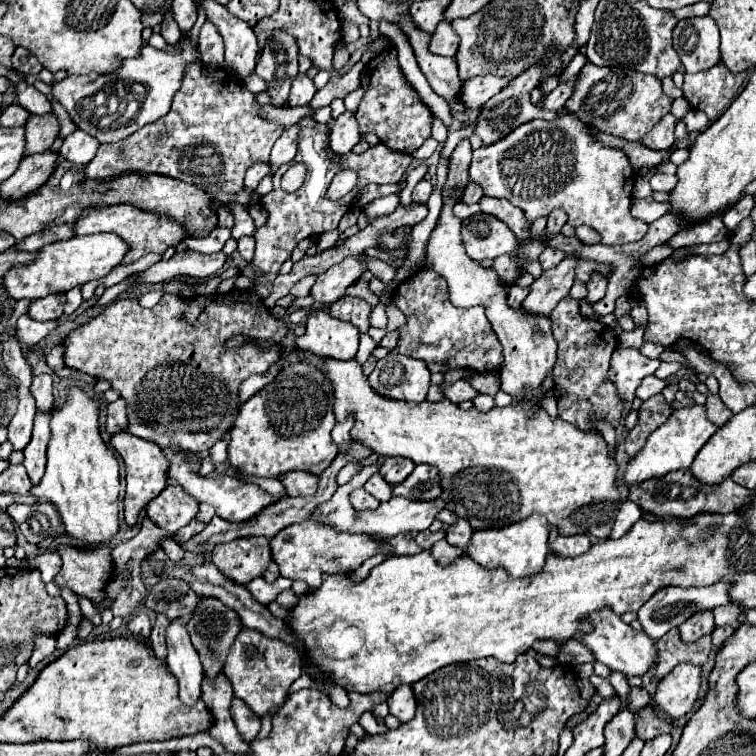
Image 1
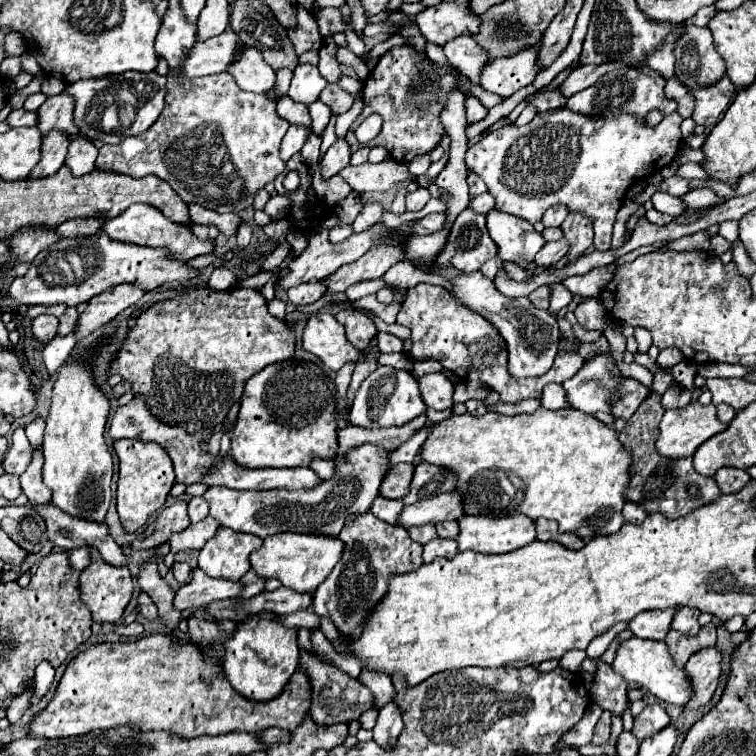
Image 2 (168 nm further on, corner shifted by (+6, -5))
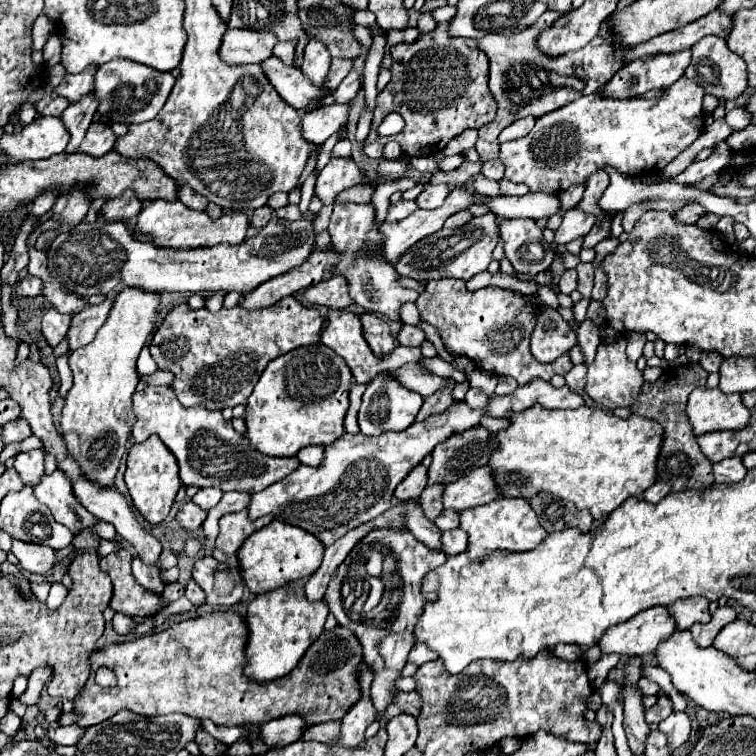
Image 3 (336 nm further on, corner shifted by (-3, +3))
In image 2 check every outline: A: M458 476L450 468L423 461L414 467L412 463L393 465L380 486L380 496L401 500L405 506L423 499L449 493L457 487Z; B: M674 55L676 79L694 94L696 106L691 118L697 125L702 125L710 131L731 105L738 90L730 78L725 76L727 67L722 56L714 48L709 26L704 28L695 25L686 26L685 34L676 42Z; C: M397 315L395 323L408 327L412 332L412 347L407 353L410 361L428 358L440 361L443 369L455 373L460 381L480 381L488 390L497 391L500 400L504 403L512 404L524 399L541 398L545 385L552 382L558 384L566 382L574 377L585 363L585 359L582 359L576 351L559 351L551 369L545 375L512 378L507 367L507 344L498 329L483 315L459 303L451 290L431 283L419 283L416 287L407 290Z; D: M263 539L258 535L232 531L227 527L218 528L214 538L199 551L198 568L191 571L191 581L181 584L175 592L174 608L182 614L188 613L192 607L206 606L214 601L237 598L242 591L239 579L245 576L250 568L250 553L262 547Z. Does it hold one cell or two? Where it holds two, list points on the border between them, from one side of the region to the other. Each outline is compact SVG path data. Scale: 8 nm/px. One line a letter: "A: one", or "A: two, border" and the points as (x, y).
A: two, border (415, 467), (409, 484), (409, 490), (401, 500)
B: two, border (725, 76), (713, 85), (697, 89), (693, 92)
C: one
D: two, border (198, 568), (201, 568), (209, 576), (227, 578), (238, 582)

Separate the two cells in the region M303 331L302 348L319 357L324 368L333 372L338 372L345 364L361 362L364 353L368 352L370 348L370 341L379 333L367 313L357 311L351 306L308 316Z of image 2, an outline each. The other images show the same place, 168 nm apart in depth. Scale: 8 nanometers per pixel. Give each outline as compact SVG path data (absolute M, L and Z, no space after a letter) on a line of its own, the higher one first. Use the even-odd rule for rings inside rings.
M344 306L334 311L336 320L345 327L346 338L356 349L366 353L370 344L379 333L372 319L365 312L357 311L351 306Z
M334 311L308 316L303 331L302 348L319 357L325 369L338 372L345 364L356 364L364 357L364 352L346 338L345 327L338 323Z

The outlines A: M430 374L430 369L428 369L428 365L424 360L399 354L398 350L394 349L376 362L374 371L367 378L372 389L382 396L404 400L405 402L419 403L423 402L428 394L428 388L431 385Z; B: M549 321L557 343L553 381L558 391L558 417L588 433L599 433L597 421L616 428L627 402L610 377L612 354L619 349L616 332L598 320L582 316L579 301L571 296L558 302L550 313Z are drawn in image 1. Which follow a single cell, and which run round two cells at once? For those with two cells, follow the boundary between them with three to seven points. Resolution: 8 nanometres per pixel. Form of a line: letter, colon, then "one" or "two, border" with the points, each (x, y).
A: one
B: one

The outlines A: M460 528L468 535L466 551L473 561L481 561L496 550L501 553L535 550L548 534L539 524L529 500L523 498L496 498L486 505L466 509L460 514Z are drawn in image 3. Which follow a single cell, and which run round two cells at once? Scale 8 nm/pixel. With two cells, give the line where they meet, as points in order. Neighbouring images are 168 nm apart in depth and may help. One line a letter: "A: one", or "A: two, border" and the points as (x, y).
A: one

